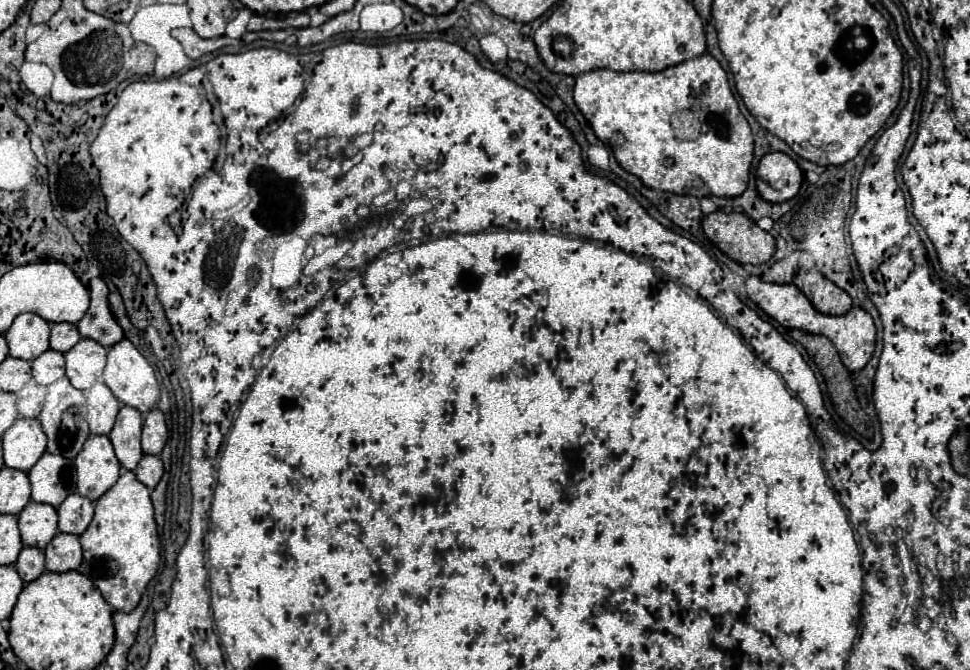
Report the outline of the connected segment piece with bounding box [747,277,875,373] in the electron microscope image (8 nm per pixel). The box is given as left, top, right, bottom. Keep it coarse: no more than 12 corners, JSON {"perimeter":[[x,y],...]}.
{"perimeter":[[747,279],[747,297],[787,329],[825,335],[861,371],[875,349],[869,313],[819,313],[795,285]]}

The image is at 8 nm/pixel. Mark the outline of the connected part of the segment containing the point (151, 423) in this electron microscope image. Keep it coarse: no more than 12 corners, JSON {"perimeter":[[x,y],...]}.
{"perimeter":[[151,409],[143,423],[143,453],[161,455],[167,441],[163,413]]}

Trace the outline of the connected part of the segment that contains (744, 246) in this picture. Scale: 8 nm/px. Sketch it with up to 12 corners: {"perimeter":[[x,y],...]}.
{"perimeter":[[743,213],[703,217],[707,235],[727,257],[767,263],[775,239]]}

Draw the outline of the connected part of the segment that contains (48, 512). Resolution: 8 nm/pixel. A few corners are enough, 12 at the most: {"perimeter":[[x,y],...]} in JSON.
{"perimeter":[[29,501],[17,515],[21,541],[45,549],[57,511]]}

